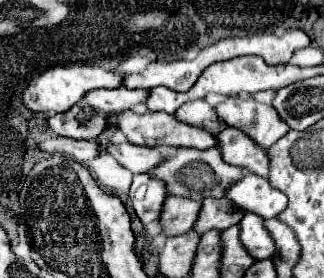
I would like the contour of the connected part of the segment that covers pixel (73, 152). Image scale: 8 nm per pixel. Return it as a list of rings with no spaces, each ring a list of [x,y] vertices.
[[[50,137],[44,143],[40,143],[38,149],[48,155],[54,155],[54,151],[68,155],[76,159],[78,163],[94,159],[98,155],[98,147],[94,141],[76,141],[76,139],[66,139],[66,137]]]

